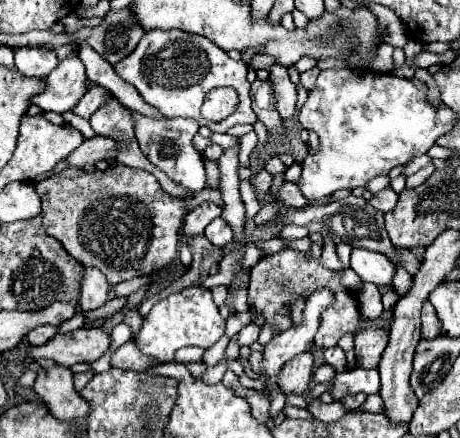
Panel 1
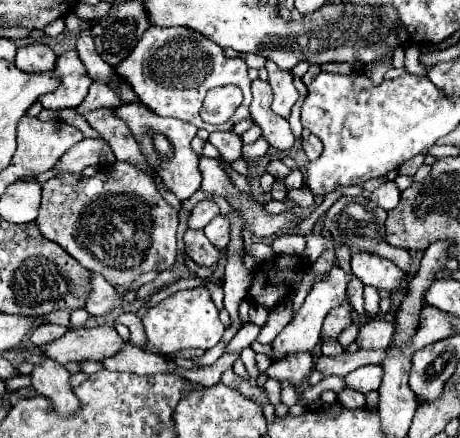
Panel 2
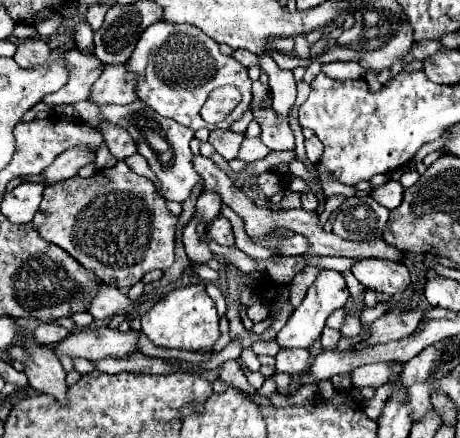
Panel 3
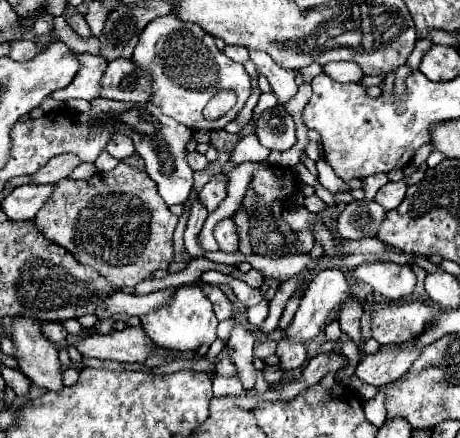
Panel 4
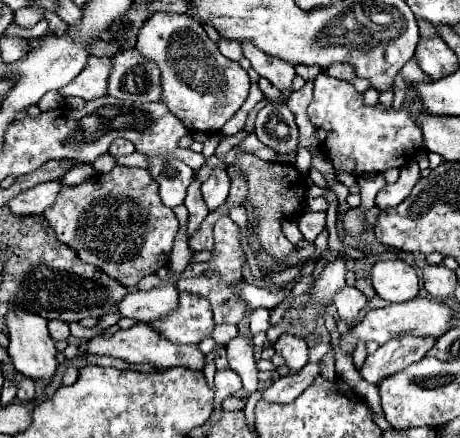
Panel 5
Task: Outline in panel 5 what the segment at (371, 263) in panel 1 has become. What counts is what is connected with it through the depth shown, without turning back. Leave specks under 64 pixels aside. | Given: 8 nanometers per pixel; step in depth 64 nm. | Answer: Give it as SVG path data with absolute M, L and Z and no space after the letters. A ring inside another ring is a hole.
M402 260L372 264L370 280L376 294L386 302L406 302L418 294L416 270Z

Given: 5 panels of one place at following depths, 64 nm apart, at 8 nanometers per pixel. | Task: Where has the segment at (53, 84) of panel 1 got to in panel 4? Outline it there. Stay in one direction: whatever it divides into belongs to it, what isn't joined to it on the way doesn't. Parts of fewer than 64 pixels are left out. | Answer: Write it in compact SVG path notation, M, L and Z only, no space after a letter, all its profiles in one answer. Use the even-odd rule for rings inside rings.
M78 54L80 68L74 76L74 80L52 94L54 100L68 102L72 98L82 98L82 100L94 100L96 92L100 92L100 76L104 74L104 68L108 62L102 56L92 56L92 54Z

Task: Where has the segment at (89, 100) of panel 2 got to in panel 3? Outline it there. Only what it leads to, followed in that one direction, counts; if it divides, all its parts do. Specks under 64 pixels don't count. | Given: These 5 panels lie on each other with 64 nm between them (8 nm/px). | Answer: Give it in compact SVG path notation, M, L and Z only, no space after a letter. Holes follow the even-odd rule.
M108 64L102 70L102 76L94 82L90 90L90 102L102 104L130 104L136 96L136 82L132 72L124 68L124 64Z

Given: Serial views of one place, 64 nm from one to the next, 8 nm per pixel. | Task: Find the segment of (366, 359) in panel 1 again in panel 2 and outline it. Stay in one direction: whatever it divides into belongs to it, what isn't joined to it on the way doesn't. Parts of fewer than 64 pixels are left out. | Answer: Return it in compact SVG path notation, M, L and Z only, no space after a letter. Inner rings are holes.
M374 318L361 327L356 342L360 349L384 349L392 340L392 332L394 332L394 322Z

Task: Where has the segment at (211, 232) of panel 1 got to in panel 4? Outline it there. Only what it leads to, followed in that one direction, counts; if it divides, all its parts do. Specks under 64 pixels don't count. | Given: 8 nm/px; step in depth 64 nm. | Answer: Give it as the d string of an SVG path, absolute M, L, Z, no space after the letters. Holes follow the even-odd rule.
M224 218L214 226L214 238L224 252L238 252L238 234L232 218Z

